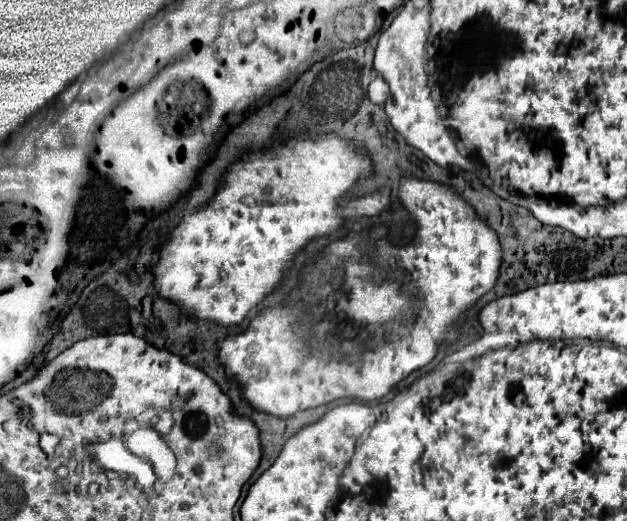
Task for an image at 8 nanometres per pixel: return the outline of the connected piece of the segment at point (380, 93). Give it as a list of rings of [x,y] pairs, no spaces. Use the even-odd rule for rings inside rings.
[[[376,76],[368,86],[368,98],[374,104],[384,104],[384,100],[388,98],[388,82],[382,80],[382,76]]]

